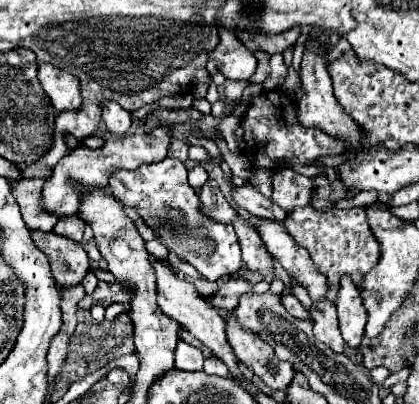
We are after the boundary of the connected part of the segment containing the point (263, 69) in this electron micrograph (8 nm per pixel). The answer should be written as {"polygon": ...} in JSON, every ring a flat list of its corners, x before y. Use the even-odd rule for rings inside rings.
{"polygon":[[256,51,254,57,258,59,258,69,256,69,256,73,250,77,250,83,264,83,264,79,266,79,268,73,270,73,270,55,264,53,264,51]]}

